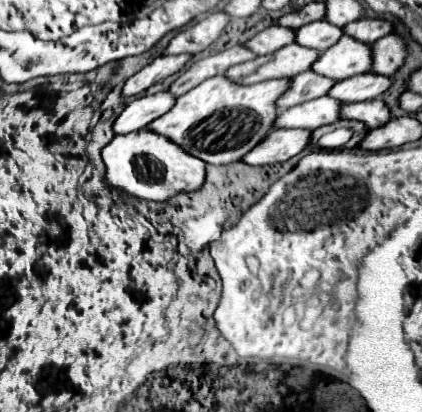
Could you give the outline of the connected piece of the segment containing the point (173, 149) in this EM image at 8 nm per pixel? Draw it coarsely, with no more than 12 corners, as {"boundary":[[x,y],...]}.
{"boundary":[[145,128],[101,150],[105,182],[163,202],[205,182],[205,162]]}

